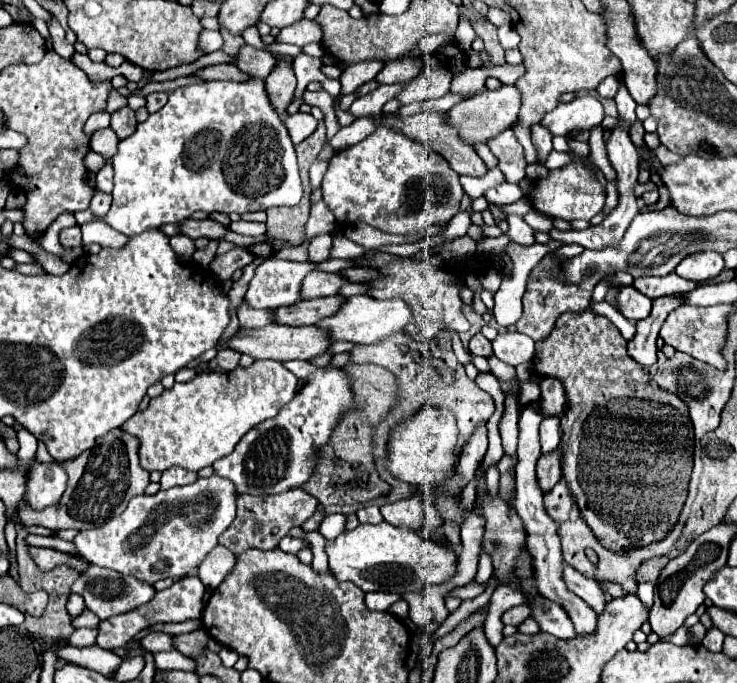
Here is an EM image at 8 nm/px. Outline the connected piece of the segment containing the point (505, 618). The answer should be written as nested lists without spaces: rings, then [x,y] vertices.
[[[527,604],[513,606],[513,608],[509,608],[509,610],[501,616],[501,622],[503,622],[503,624],[511,624],[511,626],[519,626],[525,618],[529,618],[529,614],[531,614],[531,610],[529,610]]]

